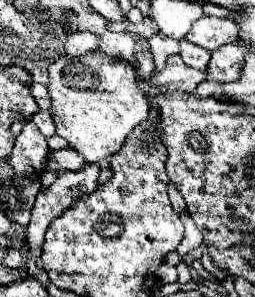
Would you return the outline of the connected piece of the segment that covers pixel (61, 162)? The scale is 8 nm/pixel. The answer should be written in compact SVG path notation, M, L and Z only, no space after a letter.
M66 148L66 150L50 152L46 170L56 170L56 168L60 168L60 170L80 170L84 164L86 164L84 158L74 148Z

